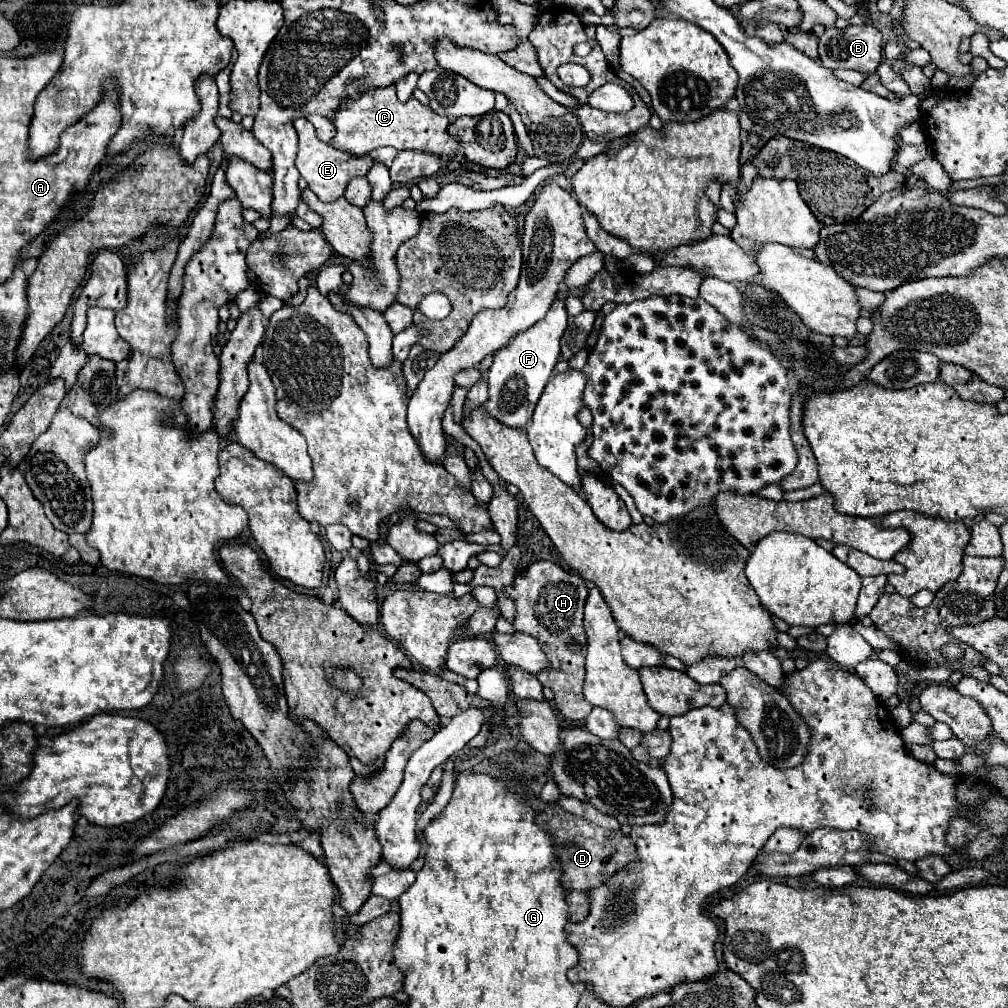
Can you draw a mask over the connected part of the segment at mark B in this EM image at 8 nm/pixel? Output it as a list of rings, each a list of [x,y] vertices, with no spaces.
[[[848,25],[846,29],[830,27],[820,37],[820,61],[828,69],[854,69],[872,75],[882,61],[882,35],[874,25]]]

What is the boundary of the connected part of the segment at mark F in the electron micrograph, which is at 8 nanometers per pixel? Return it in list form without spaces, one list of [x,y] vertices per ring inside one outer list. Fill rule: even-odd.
[[[554,301],[550,311],[542,321],[532,325],[528,331],[518,333],[506,347],[494,353],[494,363],[488,371],[488,401],[484,411],[502,421],[508,427],[526,429],[530,415],[554,371],[554,365],[560,357],[560,337],[566,329],[566,309],[564,301]]]

